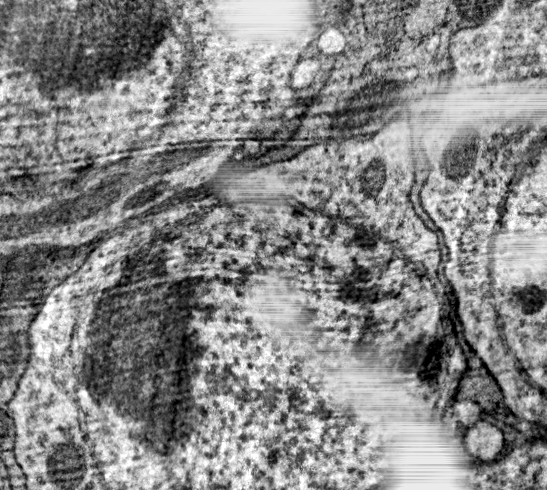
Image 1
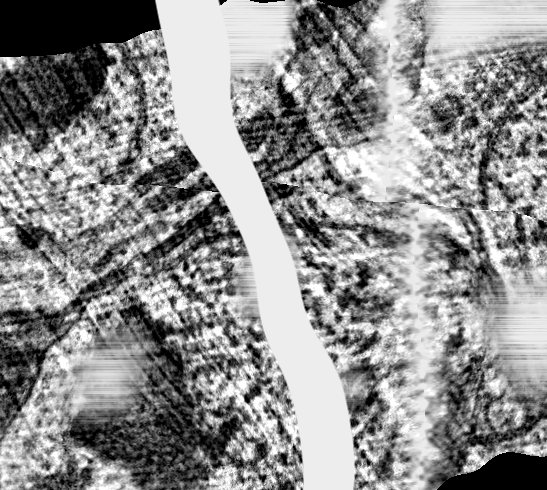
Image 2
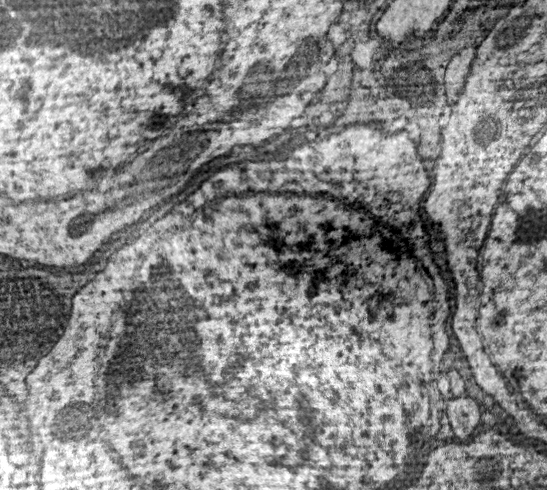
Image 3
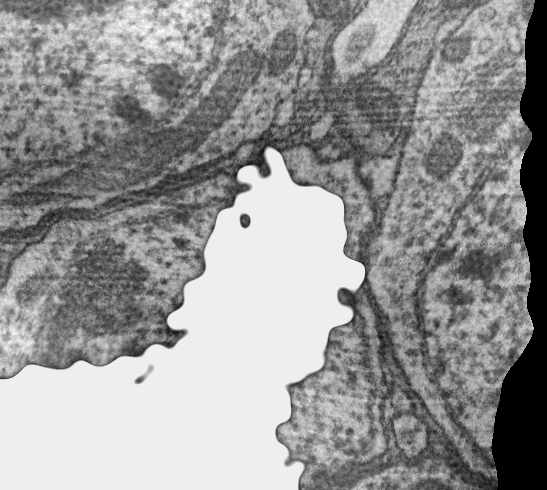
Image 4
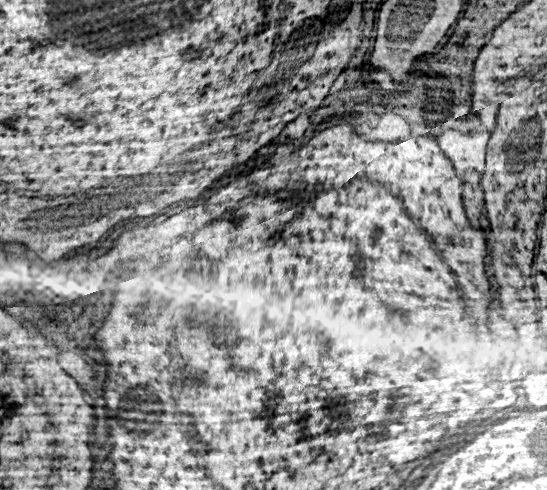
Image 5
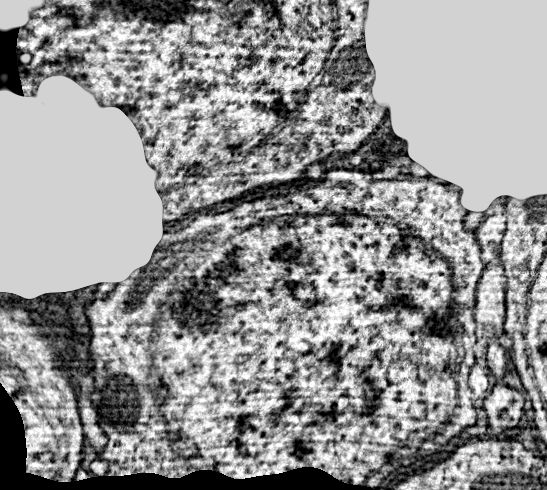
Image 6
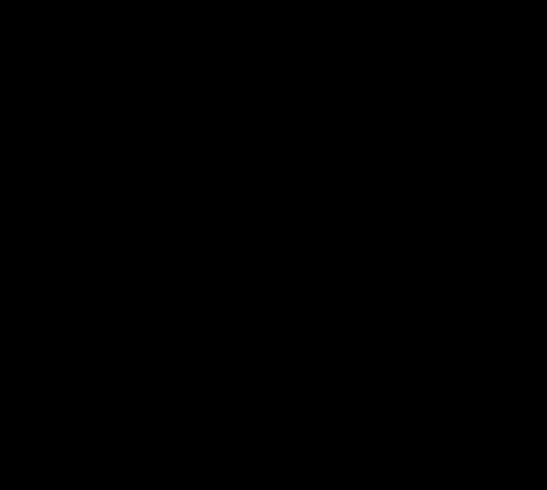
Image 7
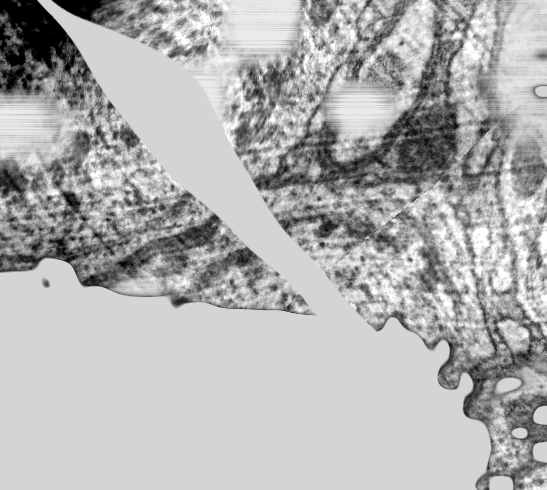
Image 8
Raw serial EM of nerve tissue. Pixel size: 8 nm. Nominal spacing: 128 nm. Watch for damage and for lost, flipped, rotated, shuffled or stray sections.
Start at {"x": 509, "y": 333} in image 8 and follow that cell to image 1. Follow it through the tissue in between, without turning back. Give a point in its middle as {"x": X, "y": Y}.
{"x": 485, "y": 442}

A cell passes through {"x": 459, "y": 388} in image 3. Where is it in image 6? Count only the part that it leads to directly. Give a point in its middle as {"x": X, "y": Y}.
{"x": 496, "y": 359}

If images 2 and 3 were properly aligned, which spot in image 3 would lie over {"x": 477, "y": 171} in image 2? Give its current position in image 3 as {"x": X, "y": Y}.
{"x": 501, "y": 186}

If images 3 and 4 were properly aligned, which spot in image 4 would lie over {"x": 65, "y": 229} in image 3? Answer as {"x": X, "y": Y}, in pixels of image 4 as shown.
{"x": 12, "y": 191}

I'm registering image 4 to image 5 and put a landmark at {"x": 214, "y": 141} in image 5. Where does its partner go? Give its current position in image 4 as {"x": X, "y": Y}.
{"x": 156, "y": 145}

